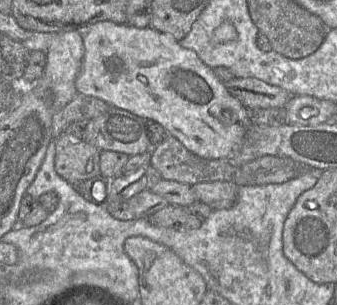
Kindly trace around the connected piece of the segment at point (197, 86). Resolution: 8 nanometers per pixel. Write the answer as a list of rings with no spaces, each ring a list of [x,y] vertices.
[[[100,21],[81,32],[84,55],[75,82],[79,94],[96,97],[111,107],[160,123],[170,135],[199,157],[230,159],[237,154],[251,125],[249,110],[227,90],[213,69],[203,63],[193,50],[182,47],[172,36],[151,26],[137,28],[127,23]]]

